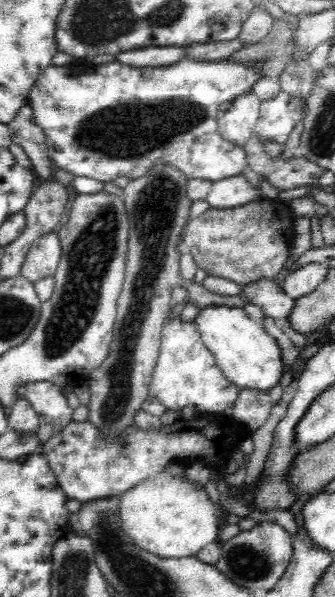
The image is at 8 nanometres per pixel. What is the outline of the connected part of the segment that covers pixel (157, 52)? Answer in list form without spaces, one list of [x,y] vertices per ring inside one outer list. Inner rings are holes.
[[[182,46],[148,47],[116,54],[116,61],[132,67],[160,67],[172,65],[180,59],[185,59],[185,49]]]

